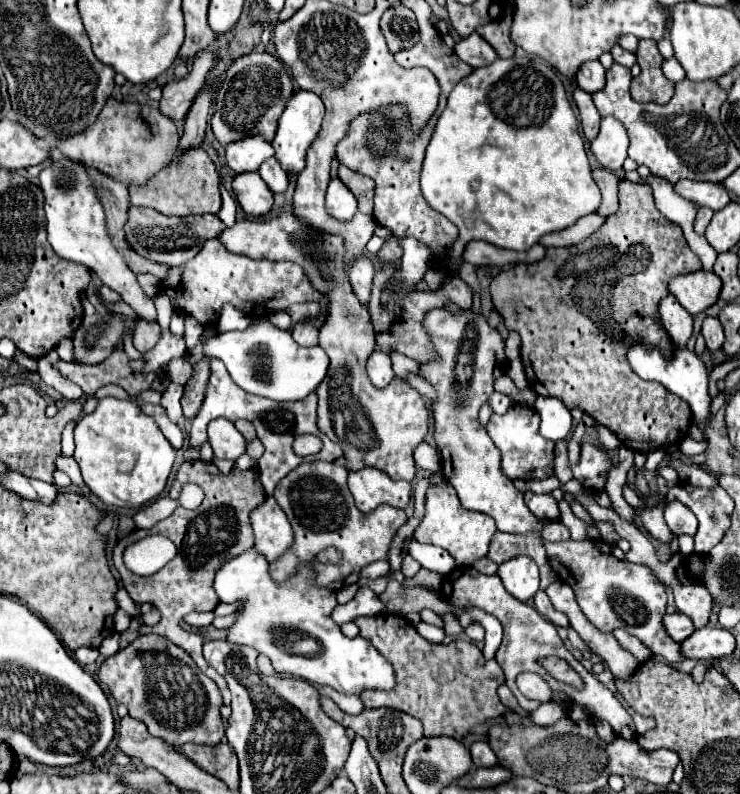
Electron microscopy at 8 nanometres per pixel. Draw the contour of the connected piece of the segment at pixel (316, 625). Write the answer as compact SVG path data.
M251 548L217 570L215 592L221 602L243 602L238 608L239 617L227 630L227 642L251 646L259 654L265 654L279 674L287 672L311 684L327 684L341 694L361 694L369 688L391 690L395 686L391 664L371 646L371 642L360 635L347 638L331 620L335 592L319 586L313 570L297 570L285 582L275 582L269 576L269 562Z

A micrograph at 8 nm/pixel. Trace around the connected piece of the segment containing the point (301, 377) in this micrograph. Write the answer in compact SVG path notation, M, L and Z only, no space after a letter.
M269 318L255 320L243 332L223 332L203 340L203 354L207 358L219 358L233 382L245 392L265 396L277 402L303 400L321 384L327 374L329 358L321 346L299 346L289 330L281 330L269 322Z

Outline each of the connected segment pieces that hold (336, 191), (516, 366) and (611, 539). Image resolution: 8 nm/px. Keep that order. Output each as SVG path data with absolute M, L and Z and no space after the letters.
M333 178L327 188L327 210L337 220L351 220L357 212L357 200L351 190L339 180Z
M519 358L509 362L509 366L507 366L507 376L515 382L515 386L517 386L519 390L525 390L525 388L529 386L529 384L527 384L527 378L525 378L525 372L523 372L523 364L521 364Z
M595 522L595 526L597 526L597 530L601 532L601 536L603 536L605 542L615 544L615 542L619 540L619 536L617 536L617 532L615 532L615 528L613 528L611 522Z

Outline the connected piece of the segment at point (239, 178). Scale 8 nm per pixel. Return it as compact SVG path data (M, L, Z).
M257 172L237 174L233 178L233 192L237 202L249 216L263 216L273 206L273 192Z

